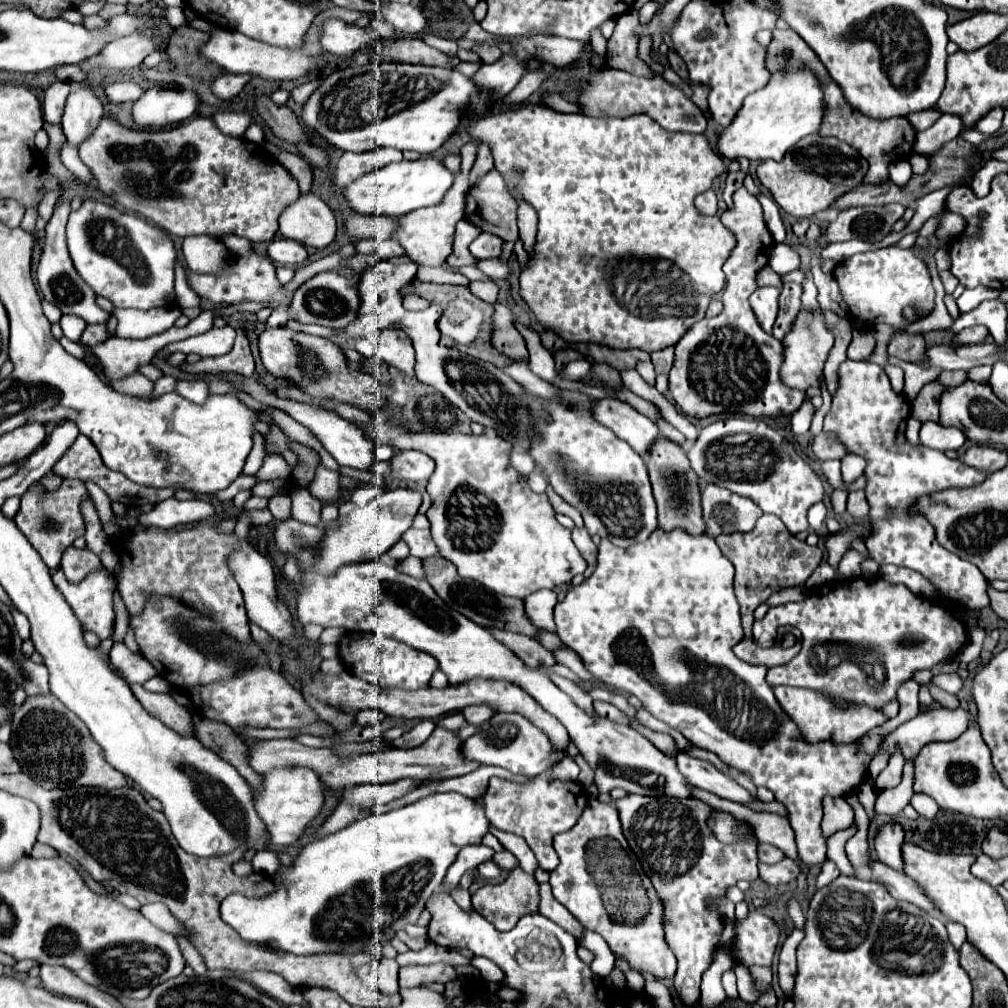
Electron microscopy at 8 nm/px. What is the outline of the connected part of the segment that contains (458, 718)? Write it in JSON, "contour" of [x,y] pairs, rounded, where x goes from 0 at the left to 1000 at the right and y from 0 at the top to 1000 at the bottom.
{"contour":[[[452,706],[449,709],[446,708],[443,711],[435,715],[434,720],[439,721],[443,724],[454,725],[461,718],[461,713],[456,706]]]}

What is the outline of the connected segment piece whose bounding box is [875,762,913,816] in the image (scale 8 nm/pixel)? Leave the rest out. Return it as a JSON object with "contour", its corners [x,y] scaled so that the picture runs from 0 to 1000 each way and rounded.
{"contour":[[[906,756],[898,758],[894,778],[890,782],[886,782],[886,784],[876,784],[870,790],[870,798],[868,798],[868,806],[870,808],[892,810],[894,804],[904,796],[904,790],[906,790],[906,782],[904,782],[904,774],[902,774],[904,764],[906,764]]]}

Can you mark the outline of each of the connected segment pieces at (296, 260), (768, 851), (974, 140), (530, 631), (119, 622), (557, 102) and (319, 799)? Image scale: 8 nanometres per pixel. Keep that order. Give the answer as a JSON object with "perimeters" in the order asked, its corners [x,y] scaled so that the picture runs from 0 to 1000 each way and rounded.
{"perimeters":[[[[277,236],[277,238],[271,238],[265,246],[265,254],[275,260],[275,262],[281,262],[281,264],[295,264],[299,260],[303,260],[305,256],[305,248],[301,242],[293,240],[293,238],[287,238],[287,236]]],[[[753,837],[753,853],[759,857],[771,857],[779,851],[777,843],[773,843],[771,839],[765,837]]],[[[957,128],[951,135],[967,145],[970,145],[975,141],[975,139],[979,139],[979,137],[981,137],[981,135],[977,135],[977,133],[973,133],[969,128]]],[[[432,552],[428,556],[422,556],[422,567],[424,567],[424,575],[428,577],[428,581],[432,583],[432,587],[441,595],[441,599],[445,603],[451,603],[453,607],[457,607],[459,611],[463,611],[465,615],[469,615],[471,619],[479,621],[479,623],[491,623],[491,625],[503,625],[503,627],[515,627],[515,629],[523,629],[523,631],[533,631],[533,627],[537,623],[533,623],[519,605],[519,595],[515,593],[507,593],[507,591],[495,591],[491,587],[487,587],[485,583],[471,579],[469,575],[457,573],[453,569],[451,560],[447,560],[445,556]]],[[[114,583],[114,589],[112,589],[112,601],[114,601],[114,627],[112,627],[112,637],[120,637],[124,627],[126,627],[126,621],[128,621],[128,607],[122,599],[122,593],[118,589],[118,585]]],[[[546,93],[540,97],[540,103],[558,112],[576,111],[574,103],[566,103],[552,93]]],[[[277,762],[263,770],[261,786],[253,786],[253,802],[257,810],[263,813],[265,823],[269,827],[271,841],[291,839],[303,825],[305,817],[316,808],[320,800],[320,782],[313,766],[305,766],[303,762]]]]}

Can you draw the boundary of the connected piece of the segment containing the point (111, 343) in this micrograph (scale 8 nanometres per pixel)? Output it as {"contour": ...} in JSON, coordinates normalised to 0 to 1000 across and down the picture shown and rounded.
{"contour":[[[205,308],[205,310],[199,310],[193,317],[189,317],[184,325],[168,325],[164,327],[162,331],[156,331],[156,333],[148,333],[148,335],[142,335],[142,337],[132,337],[132,335],[116,335],[116,333],[110,333],[106,335],[104,339],[100,341],[94,341],[90,343],[90,349],[100,357],[102,365],[104,365],[104,371],[108,375],[122,375],[122,373],[128,373],[132,369],[136,369],[136,365],[140,361],[148,361],[150,355],[160,347],[164,345],[168,339],[176,339],[176,337],[182,337],[182,335],[188,335],[188,333],[195,333],[195,331],[201,331],[205,327],[211,325],[211,310]]]}

